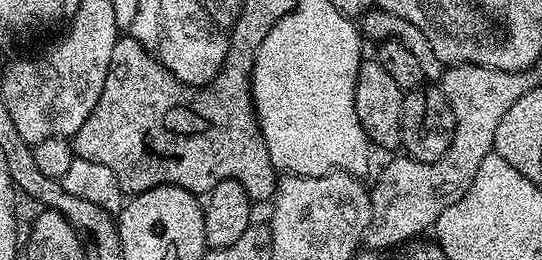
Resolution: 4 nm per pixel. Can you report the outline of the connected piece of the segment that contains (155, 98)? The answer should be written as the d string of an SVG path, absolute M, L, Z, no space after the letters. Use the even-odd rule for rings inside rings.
M133 36L119 37L112 54L114 58L109 81L104 92L100 92L100 100L88 120L84 120L78 133L73 135L73 153L84 160L112 168L120 188L130 196L157 186L179 186L195 196L209 194L216 184L220 184L218 174L226 174L226 170L222 170L222 146L230 142L230 146L238 150L238 134L250 134L250 130L194 130L194 126L190 126L190 130L178 130L180 80L176 80L176 76L172 76L172 72L155 55L153 58L150 55L153 53Z

